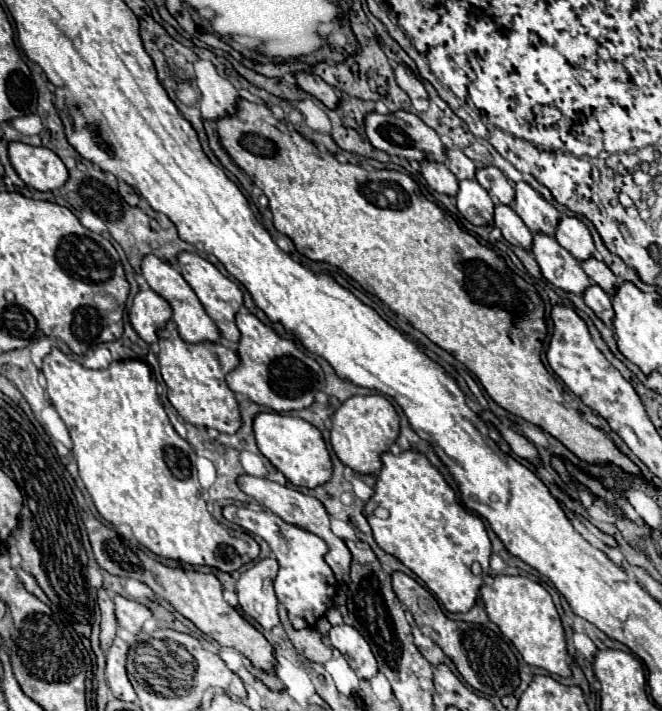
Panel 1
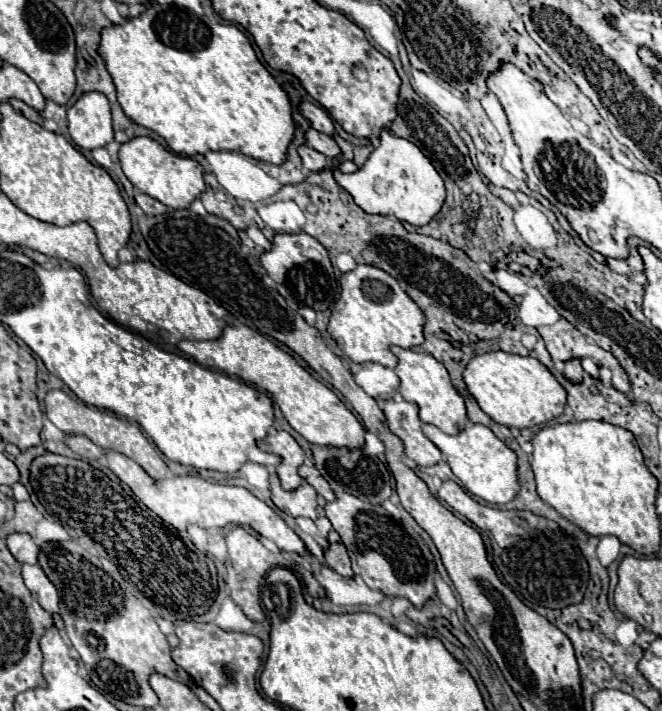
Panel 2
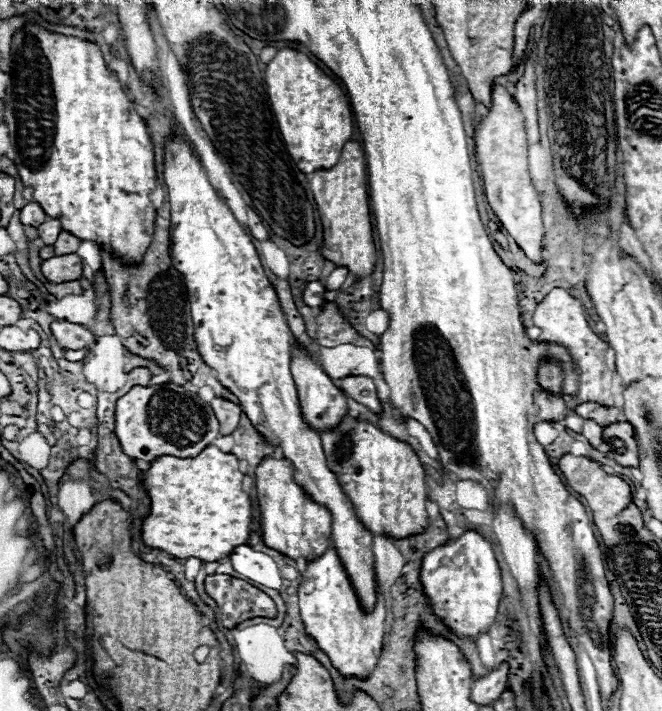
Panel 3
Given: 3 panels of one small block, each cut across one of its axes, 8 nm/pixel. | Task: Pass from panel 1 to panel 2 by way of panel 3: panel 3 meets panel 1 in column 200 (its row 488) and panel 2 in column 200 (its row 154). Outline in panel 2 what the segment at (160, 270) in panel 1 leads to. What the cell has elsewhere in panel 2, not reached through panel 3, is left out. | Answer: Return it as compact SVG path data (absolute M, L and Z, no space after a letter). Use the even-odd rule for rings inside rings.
M140 136L140 138L128 140L120 148L118 158L120 158L122 172L126 174L126 178L140 192L144 192L144 194L160 200L168 208L174 208L174 210L188 208L192 204L192 200L200 198L200 194L206 188L204 178L202 178L202 166L194 158L172 154L170 150L162 148L156 140L152 140L148 136Z

